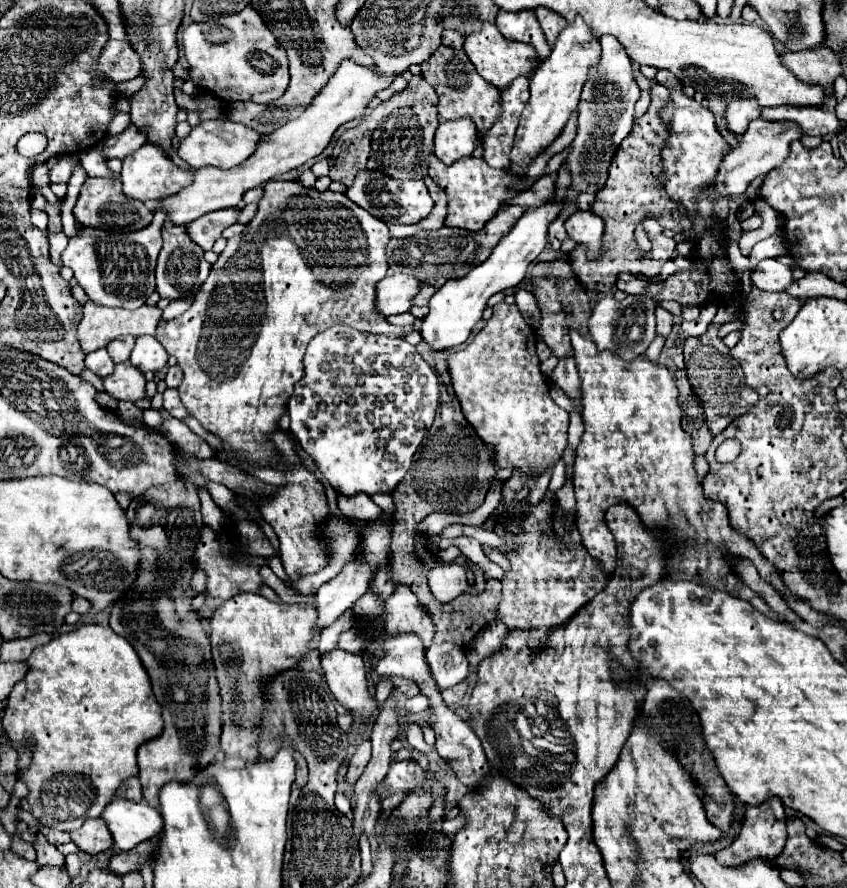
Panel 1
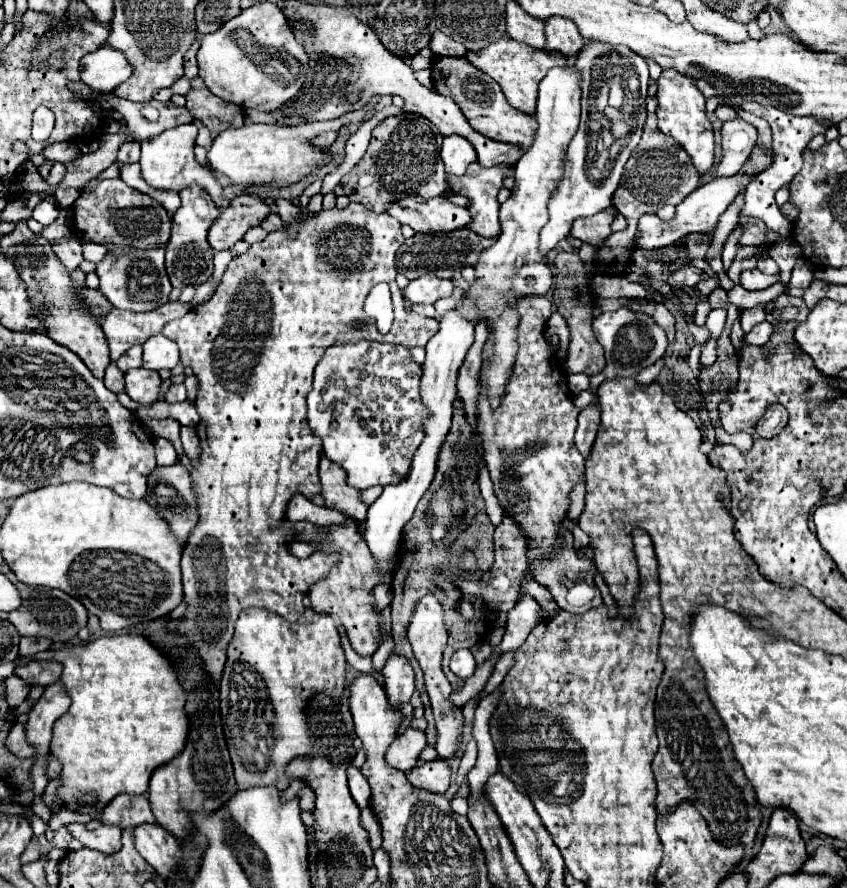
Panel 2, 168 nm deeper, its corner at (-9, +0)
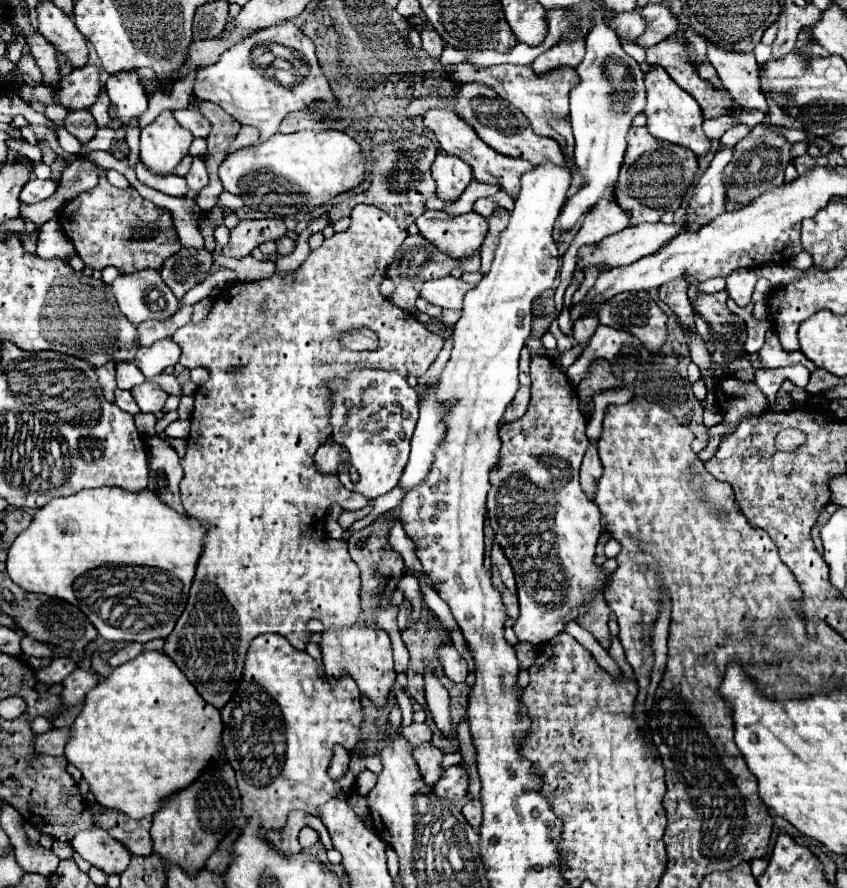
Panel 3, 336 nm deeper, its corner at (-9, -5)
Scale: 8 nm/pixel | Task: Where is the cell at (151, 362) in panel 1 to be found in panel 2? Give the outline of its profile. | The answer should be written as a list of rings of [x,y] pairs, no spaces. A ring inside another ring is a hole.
[[[155,334],[143,344],[143,368],[161,370],[175,368],[179,362],[177,344],[173,344],[167,336]]]

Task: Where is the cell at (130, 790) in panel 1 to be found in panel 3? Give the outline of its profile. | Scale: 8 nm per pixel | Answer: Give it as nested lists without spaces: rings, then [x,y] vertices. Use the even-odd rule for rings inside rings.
[[[107,809],[103,815],[99,815],[97,825],[103,827],[119,843],[123,843],[131,851],[131,855],[147,857],[153,853],[153,841],[149,837],[151,817],[133,821],[127,815],[123,815],[121,811]]]

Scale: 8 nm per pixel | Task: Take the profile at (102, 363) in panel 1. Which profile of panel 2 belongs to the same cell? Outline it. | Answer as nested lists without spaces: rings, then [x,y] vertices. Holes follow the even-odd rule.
[[[111,362],[111,364],[105,368],[105,378],[103,378],[103,382],[107,384],[107,388],[109,388],[111,392],[123,392],[123,386],[125,386],[125,382],[123,382],[123,372],[117,368],[115,362]]]

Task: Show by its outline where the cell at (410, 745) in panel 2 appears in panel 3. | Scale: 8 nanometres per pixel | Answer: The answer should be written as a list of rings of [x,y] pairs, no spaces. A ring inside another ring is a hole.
[[[423,743],[419,747],[413,749],[413,757],[419,765],[419,771],[425,779],[427,785],[435,785],[435,781],[439,781],[439,777],[443,775],[443,767],[441,767],[441,761],[443,761],[443,753],[433,747],[431,743]]]

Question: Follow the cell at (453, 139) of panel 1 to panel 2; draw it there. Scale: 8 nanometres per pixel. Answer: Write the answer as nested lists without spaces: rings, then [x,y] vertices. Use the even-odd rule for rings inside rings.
[[[445,136],[441,146],[441,160],[447,174],[461,176],[465,174],[465,168],[477,160],[477,152],[471,148],[469,140],[463,140],[463,136]]]

